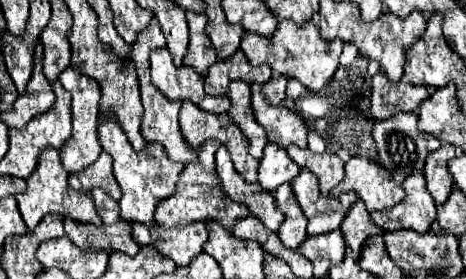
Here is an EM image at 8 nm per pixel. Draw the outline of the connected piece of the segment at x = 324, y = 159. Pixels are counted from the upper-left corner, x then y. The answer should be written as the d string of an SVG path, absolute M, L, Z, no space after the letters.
M290 145L290 149L286 151L294 163L316 173L322 195L328 195L328 191L336 187L344 177L344 161L334 153L316 155L310 149L298 149L298 145Z

